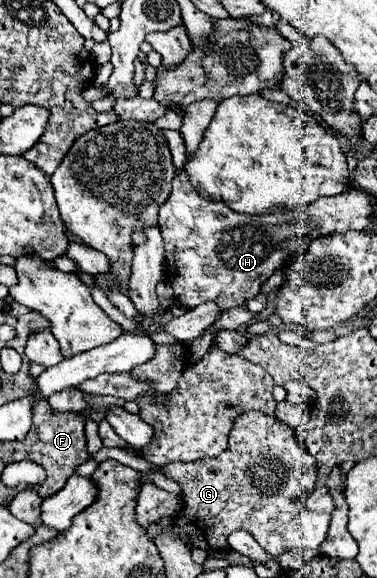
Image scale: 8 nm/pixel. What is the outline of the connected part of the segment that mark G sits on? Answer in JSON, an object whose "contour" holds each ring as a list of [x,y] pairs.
{"contour":[[[244,412],[236,418],[234,428],[230,432],[228,448],[216,456],[216,458],[204,458],[196,462],[172,462],[166,464],[164,476],[178,482],[182,488],[182,510],[174,518],[172,530],[188,544],[190,550],[202,548],[206,552],[226,552],[230,548],[228,536],[238,530],[250,530],[258,544],[274,558],[278,560],[284,552],[284,540],[288,542],[288,548],[310,548],[318,550],[322,540],[326,538],[326,530],[330,524],[330,514],[316,514],[316,512],[300,512],[306,504],[306,498],[314,492],[318,468],[314,456],[304,450],[304,446],[296,440],[294,430],[274,416],[264,416],[260,412]]]}

